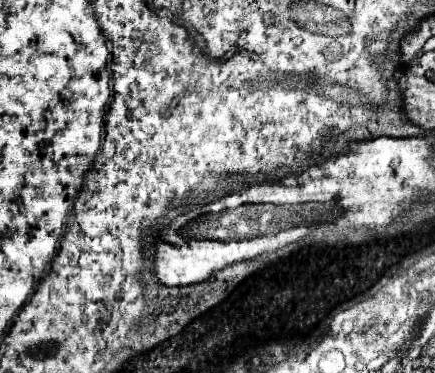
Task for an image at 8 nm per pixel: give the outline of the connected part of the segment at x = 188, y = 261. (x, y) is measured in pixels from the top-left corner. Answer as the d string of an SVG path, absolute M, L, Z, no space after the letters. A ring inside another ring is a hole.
M301 226L301 230L285 230L285 234L273 234L273 238L235 238L233 242L181 242L181 246L173 246L173 242L157 242L155 256L155 272L161 284L165 286L189 286L197 282L205 282L215 272L245 260L253 260L265 252L279 250L289 242L297 242L309 234L317 234L321 230L309 230L309 226Z

